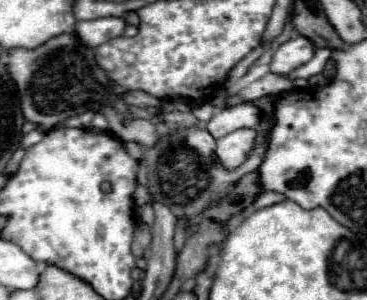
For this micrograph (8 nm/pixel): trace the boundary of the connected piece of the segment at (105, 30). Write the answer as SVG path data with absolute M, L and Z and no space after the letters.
M97 18L97 20L85 20L77 22L73 26L73 34L79 38L79 42L87 48L97 48L99 44L117 38L123 34L125 20L123 18Z

